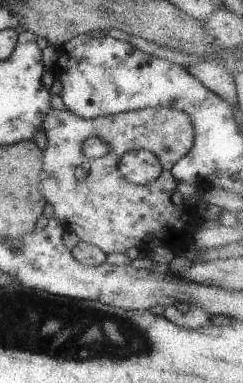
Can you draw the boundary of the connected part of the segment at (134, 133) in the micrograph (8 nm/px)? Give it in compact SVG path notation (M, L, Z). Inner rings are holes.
M53 107L43 120L43 131L47 137L47 148L42 152L43 164L39 179L41 194L45 202L53 206L55 218L63 223L65 230L75 232L81 241L100 248L106 254L124 253L133 246L139 247L147 240L152 241L157 237L159 239L159 236L168 238L170 241L183 233L181 244L187 244L199 230L223 226L218 219L211 220L207 214L203 216L197 209L190 206L175 207L171 200L171 195L176 190L178 182L173 178L170 170L180 158L190 152L191 146L193 146L193 124L186 112L167 107L149 107L143 110L85 119L73 114L69 109L60 110ZM92 138L101 138L103 142L107 142L109 152L105 156L91 158L83 154L81 150L83 142ZM133 150L149 150L159 158L159 162L162 164L160 181L146 186L137 186L123 178L116 164L119 164L123 154Z

